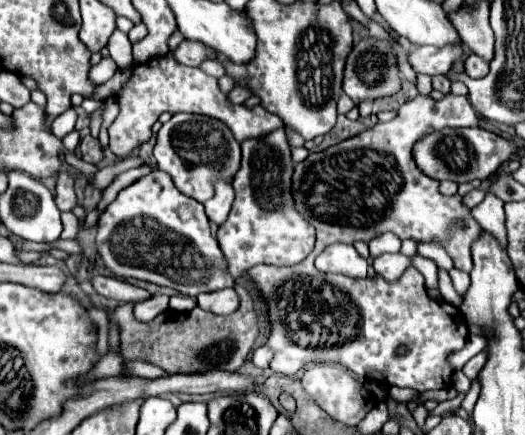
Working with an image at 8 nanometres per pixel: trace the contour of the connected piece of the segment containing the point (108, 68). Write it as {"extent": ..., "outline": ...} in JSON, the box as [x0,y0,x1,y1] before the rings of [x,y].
{"extent":[90,56,118,84],"outline":[[[108,56],[98,62],[96,66],[92,66],[92,70],[90,70],[90,78],[92,78],[94,84],[103,84],[116,74],[116,70],[118,70],[116,62]]]}

